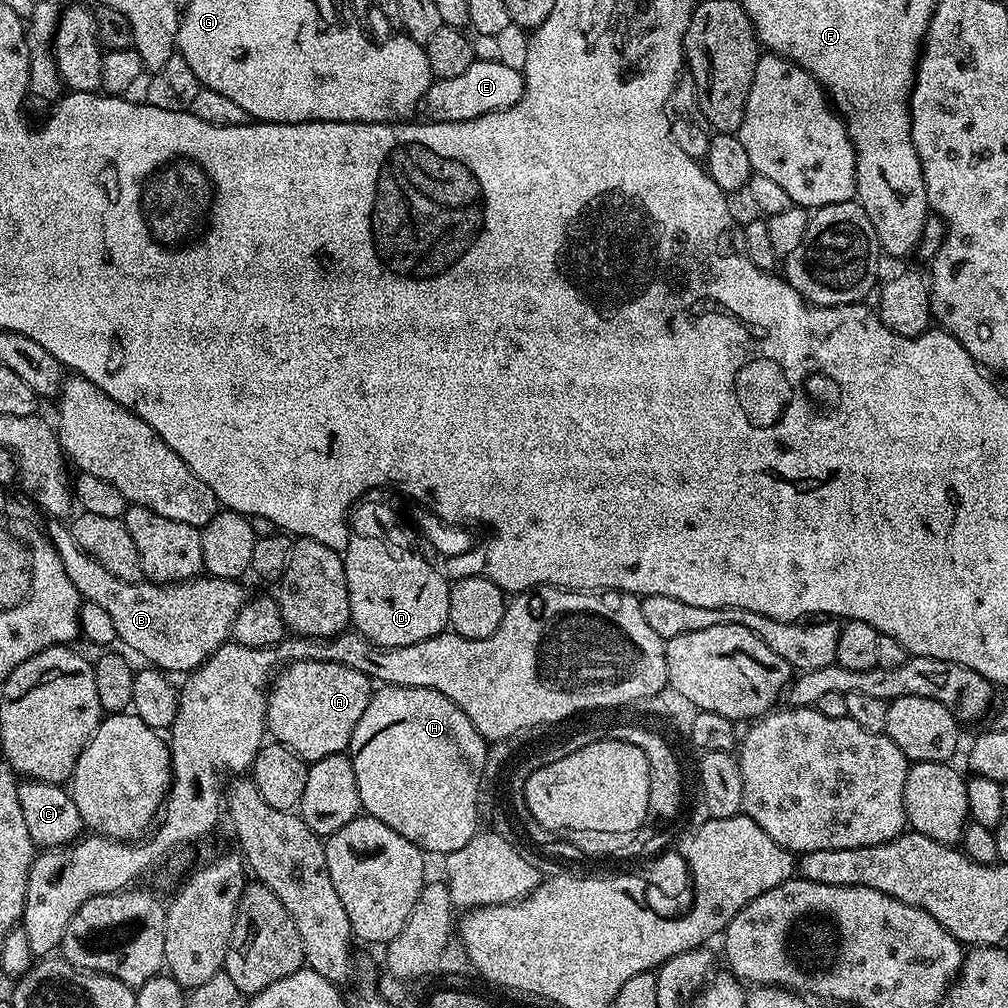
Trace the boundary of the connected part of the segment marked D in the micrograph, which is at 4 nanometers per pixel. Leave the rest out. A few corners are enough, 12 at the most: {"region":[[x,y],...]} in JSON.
{"region":[[376,500],[342,553],[351,627],[379,648],[449,627],[449,581]]}

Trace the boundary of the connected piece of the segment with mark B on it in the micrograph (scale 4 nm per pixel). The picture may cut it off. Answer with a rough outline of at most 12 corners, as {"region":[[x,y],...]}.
{"region":[[49,519],[81,601],[129,653],[187,674],[229,639],[240,580],[122,582]]}

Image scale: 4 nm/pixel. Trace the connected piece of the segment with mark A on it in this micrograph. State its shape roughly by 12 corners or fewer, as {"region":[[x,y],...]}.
{"region":[[293,660],[267,731],[305,762],[347,753],[373,691],[350,666]]}

